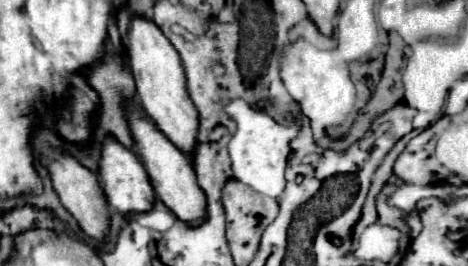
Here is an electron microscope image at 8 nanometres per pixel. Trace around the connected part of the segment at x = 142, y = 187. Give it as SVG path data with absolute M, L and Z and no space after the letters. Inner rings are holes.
M110 135L102 143L102 155L100 155L100 163L98 163L98 179L100 179L106 201L112 207L116 207L122 215L144 213L144 211L152 209L152 205L154 205L154 189L152 189L152 185L148 181L148 173L146 173L144 165L140 165L140 159L130 149L120 145Z

